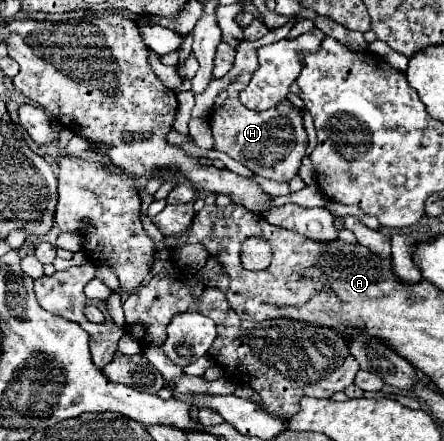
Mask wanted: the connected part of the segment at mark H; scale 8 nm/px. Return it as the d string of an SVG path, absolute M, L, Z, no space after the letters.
M240 75L226 91L222 91L210 111L210 127L214 137L214 151L226 153L232 159L244 163L254 173L278 183L288 183L300 169L302 157L308 147L308 137L302 125L302 111L282 101L266 111L250 111L238 101L238 89L244 87L250 75Z

